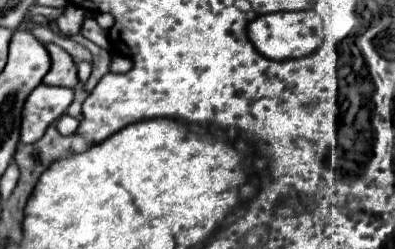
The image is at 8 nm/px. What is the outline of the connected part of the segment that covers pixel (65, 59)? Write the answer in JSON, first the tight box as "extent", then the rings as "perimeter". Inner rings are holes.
{"extent":[42,43,78,89],"perimeter":[[[46,43],[44,47],[50,53],[52,67],[46,73],[42,83],[58,85],[58,87],[70,87],[70,89],[76,87],[78,85],[78,77],[76,77],[76,65],[74,65],[72,57],[62,47],[58,47],[54,43]]]}

